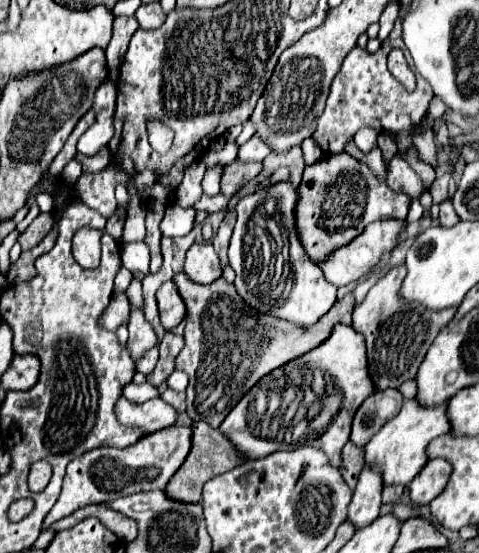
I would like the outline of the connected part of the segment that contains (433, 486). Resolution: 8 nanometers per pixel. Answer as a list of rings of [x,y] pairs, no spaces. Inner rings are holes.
[[[443,458],[429,460],[421,472],[409,482],[409,498],[413,506],[429,506],[429,502],[441,494],[449,480],[451,464]]]

